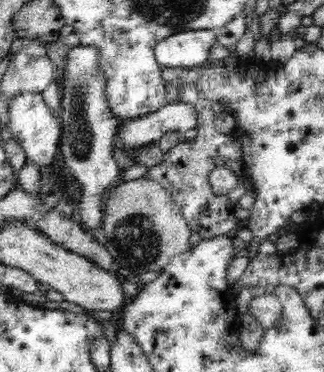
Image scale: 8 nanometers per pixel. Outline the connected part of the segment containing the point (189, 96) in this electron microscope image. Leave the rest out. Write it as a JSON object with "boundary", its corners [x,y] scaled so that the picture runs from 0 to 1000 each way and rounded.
{"boundary":[[[571,218],[556,220],[556,231],[562,237],[556,237],[549,272],[593,280],[611,301],[605,376],[543,387],[537,398],[509,409],[506,433],[463,452],[463,465],[438,478],[481,484],[512,513],[525,516],[531,538],[556,556],[586,621],[611,626],[620,642],[642,642],[660,632],[719,629],[750,608],[750,597],[722,578],[728,551],[704,530],[676,530],[654,511],[645,476],[667,449],[667,422],[741,433],[750,411],[744,384],[728,379],[716,363],[698,366],[667,347],[660,285],[648,269]]]}

